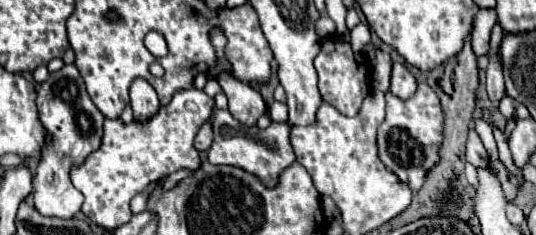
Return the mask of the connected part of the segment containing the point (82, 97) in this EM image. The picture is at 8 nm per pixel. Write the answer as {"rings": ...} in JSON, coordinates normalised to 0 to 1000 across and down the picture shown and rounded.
{"rings":[[[121,277],[118,294],[95,311],[91,336],[73,362],[69,455],[73,506],[80,540],[91,557],[95,600],[80,634],[80,668],[62,753],[65,889],[84,923],[132,932],[151,898],[155,830],[136,796],[129,762],[129,711],[136,694],[155,694],[155,677],[185,626],[196,498],[188,489],[188,472],[181,472],[174,430],[166,421],[159,353],[140,277]]]}

